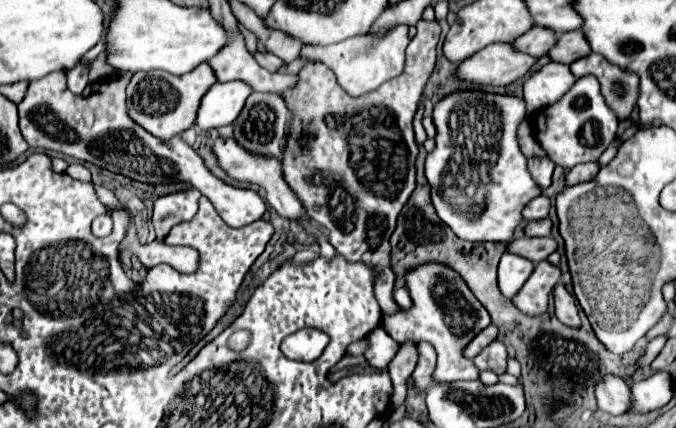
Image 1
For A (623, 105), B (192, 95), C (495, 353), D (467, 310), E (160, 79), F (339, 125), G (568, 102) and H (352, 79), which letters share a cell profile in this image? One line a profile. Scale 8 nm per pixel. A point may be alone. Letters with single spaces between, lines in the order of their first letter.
A
B E
C
D
F
G
H

